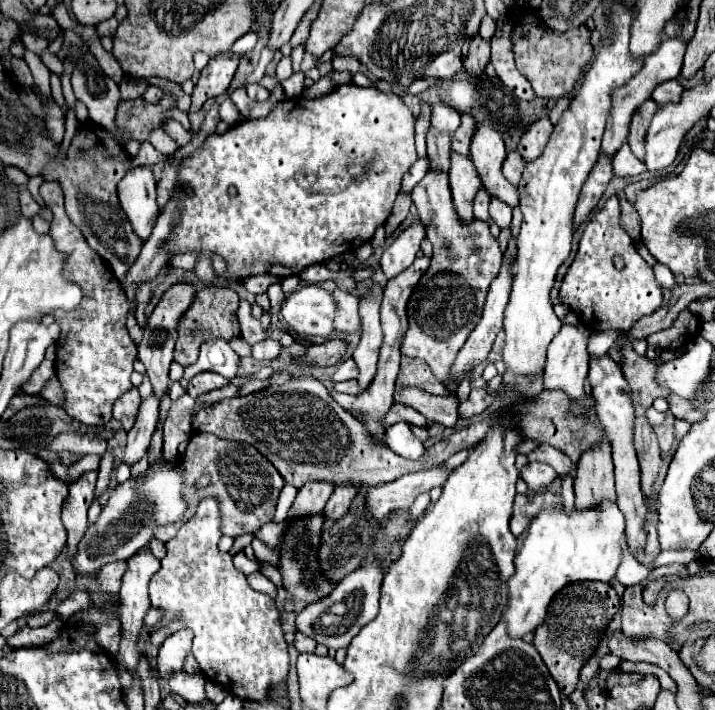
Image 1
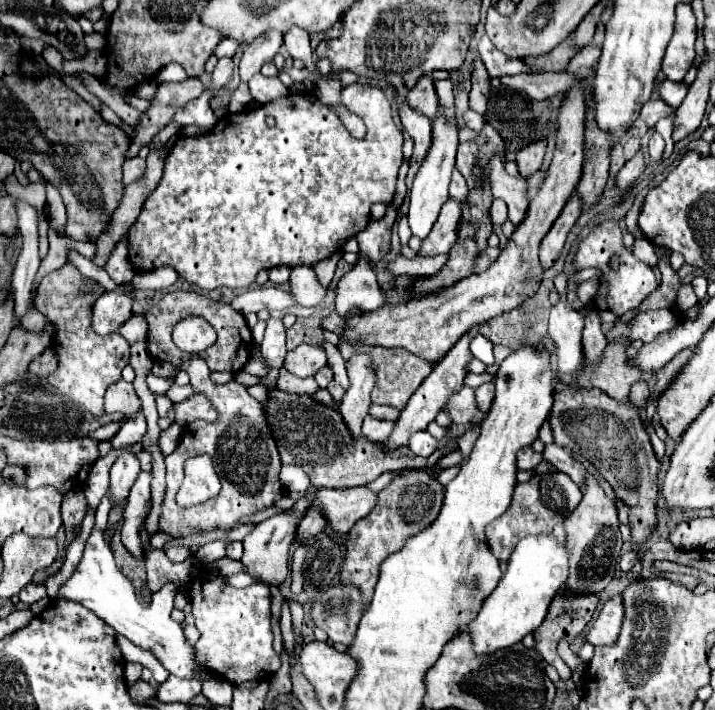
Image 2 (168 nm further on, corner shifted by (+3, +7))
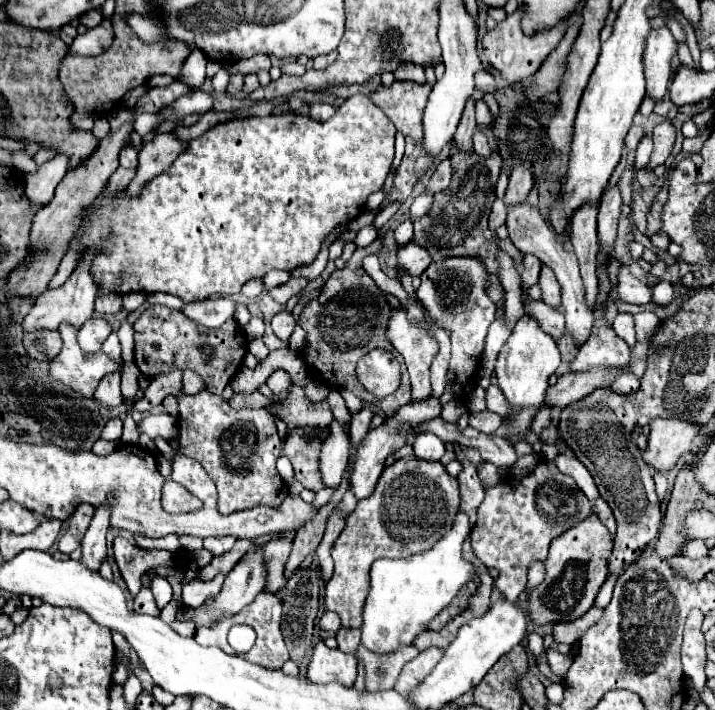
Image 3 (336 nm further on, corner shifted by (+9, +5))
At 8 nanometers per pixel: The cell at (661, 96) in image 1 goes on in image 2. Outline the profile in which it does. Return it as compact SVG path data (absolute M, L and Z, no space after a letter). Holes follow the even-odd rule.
M663 80L663 82L655 82L655 92L659 94L659 98L663 102L667 102L673 108L677 108L683 102L685 94L687 94L687 86L685 84L679 84L679 82Z

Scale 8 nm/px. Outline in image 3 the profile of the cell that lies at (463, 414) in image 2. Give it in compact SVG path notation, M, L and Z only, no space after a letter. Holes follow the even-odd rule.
M483 410L483 412L473 412L469 418L469 426L485 432L485 434L493 434L499 430L503 418L499 418L499 414L491 412L491 410Z

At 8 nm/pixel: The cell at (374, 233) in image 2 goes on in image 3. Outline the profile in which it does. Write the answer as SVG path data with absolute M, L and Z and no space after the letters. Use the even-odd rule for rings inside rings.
M375 240L367 248L357 248L353 258L349 262L345 262L345 268L335 270L329 276L329 280L321 288L321 294L315 300L315 304L305 306L305 310L299 316L299 326L305 330L305 346L301 350L301 358L315 378L331 384L339 392L343 392L343 390L353 392L361 400L381 408L391 418L391 414L395 414L411 398L411 384L409 384L407 370L403 372L399 390L385 398L375 398L373 394L367 394L367 390L363 390L363 386L359 384L359 380L355 376L357 360L361 356L365 356L369 350L373 350L373 348L395 350L385 336L393 308L389 306L387 296L377 288L377 284L371 280L371 276L361 268L361 260L369 254L377 254L379 248L381 248L381 240Z

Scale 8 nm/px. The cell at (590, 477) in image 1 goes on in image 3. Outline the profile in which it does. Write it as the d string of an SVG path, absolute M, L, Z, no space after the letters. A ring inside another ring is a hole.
M597 514L567 530L567 534L555 538L545 558L545 580L527 596L529 618L535 624L549 624L583 616L593 606L593 600L607 578L607 556L611 554L611 542L613 538Z

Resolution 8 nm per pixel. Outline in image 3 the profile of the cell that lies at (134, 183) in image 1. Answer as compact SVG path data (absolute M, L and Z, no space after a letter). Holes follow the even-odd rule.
M125 146L125 148L119 152L119 162L121 162L121 166L135 168L135 166L137 166L137 154L139 154L137 148L133 148L133 146Z

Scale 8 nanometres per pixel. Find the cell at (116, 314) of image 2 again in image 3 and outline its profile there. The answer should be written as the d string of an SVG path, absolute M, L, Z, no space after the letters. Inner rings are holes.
M91 318L91 322L87 322L87 326L81 326L79 336L77 336L83 354L85 356L95 354L109 334L111 334L111 326L105 318Z

